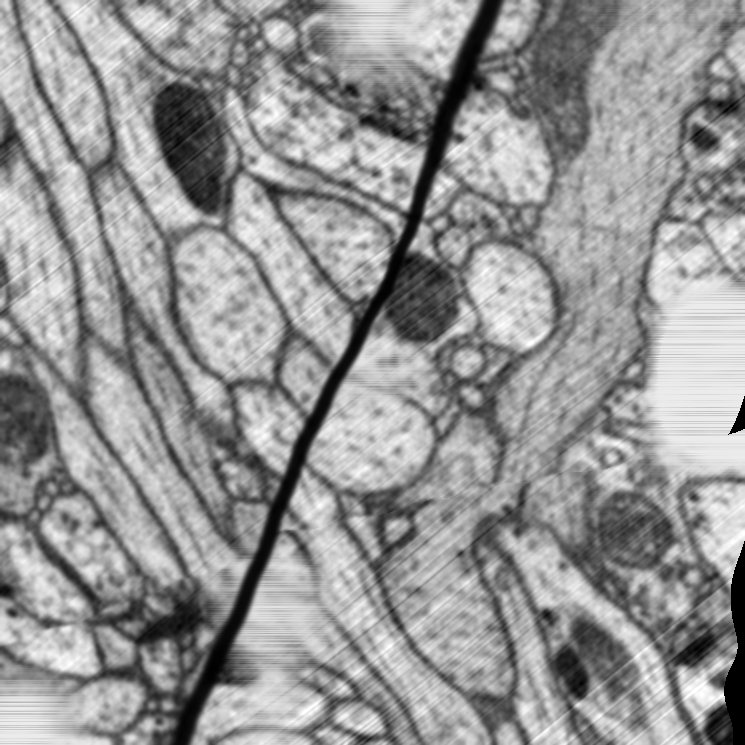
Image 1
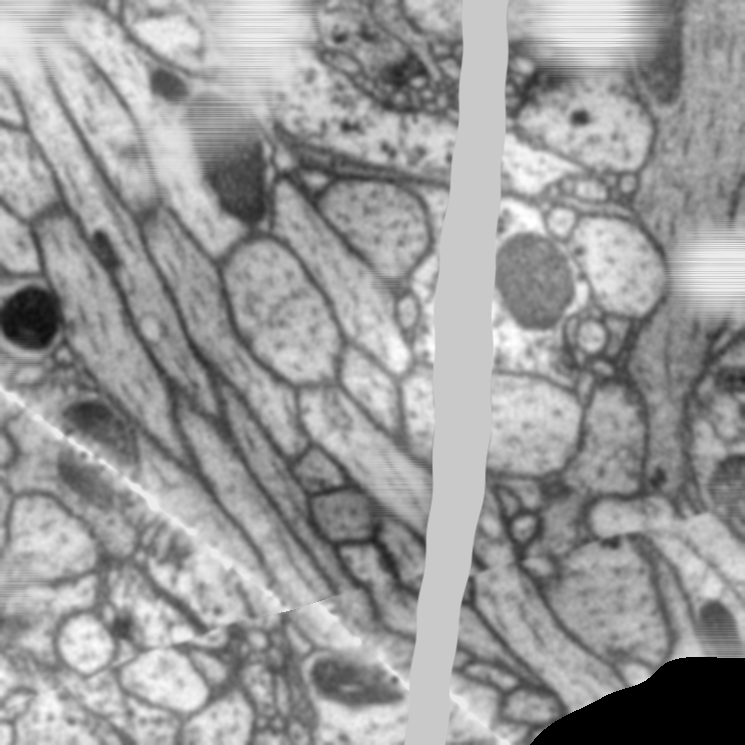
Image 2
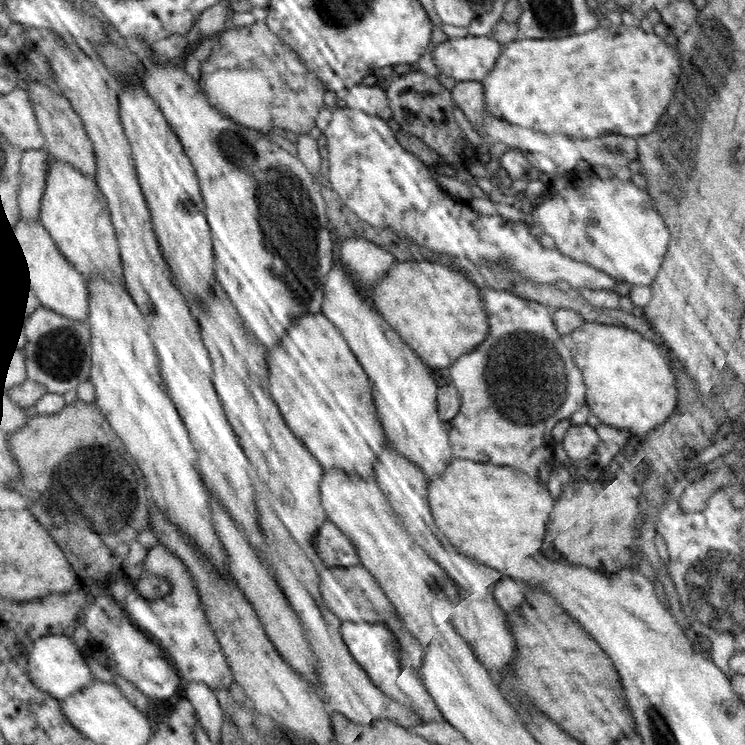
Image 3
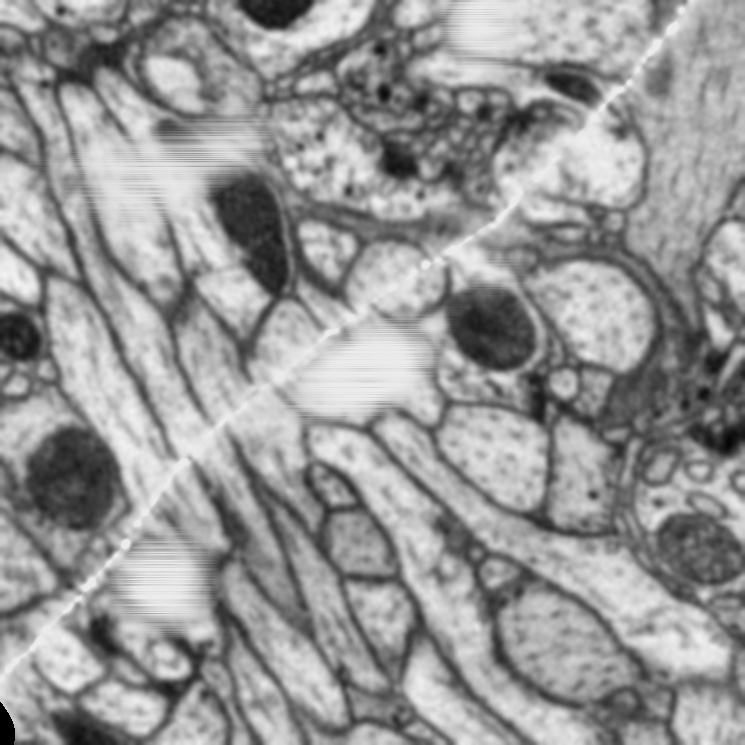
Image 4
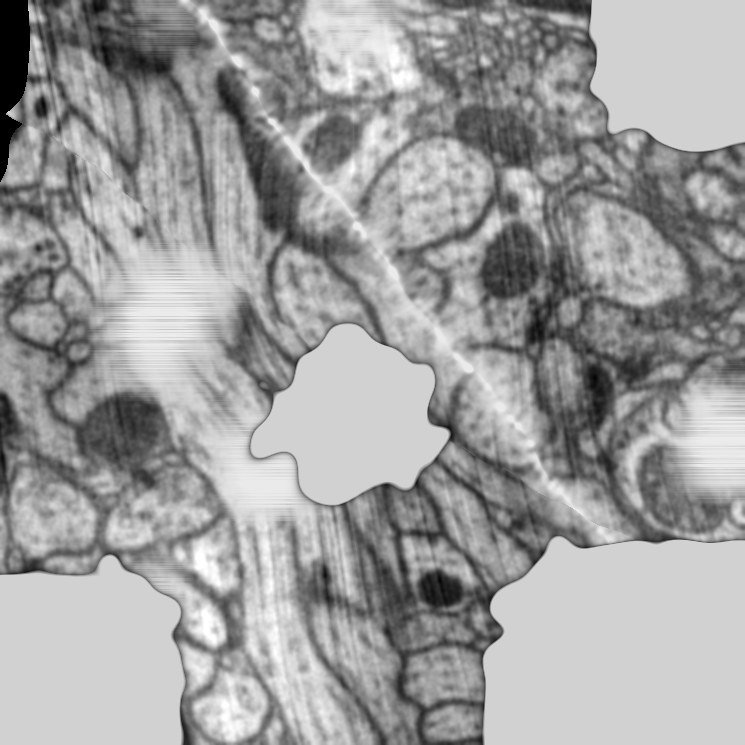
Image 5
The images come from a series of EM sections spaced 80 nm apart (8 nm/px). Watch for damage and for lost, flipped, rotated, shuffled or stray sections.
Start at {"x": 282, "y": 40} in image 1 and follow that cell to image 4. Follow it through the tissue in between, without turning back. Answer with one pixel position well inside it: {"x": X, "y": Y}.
{"x": 319, "y": 83}

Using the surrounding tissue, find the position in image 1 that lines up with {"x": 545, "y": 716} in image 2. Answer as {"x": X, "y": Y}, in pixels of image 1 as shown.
{"x": 389, "y": 730}

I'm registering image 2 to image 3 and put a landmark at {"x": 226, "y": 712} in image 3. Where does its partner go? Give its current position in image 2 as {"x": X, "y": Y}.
{"x": 285, "y": 656}

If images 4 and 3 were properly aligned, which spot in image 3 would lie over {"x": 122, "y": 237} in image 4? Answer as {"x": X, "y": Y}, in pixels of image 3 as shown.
{"x": 175, "y": 262}

